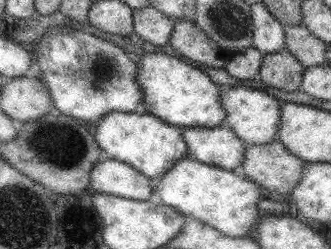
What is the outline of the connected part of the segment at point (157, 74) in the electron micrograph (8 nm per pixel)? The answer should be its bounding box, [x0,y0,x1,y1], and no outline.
[136,53,226,128]

